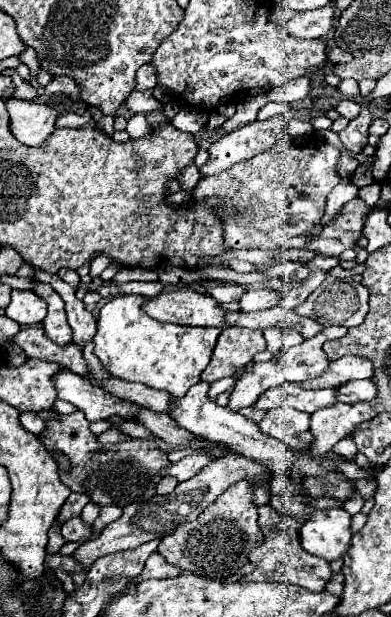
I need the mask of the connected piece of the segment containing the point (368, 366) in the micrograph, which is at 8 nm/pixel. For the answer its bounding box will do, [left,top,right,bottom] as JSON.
[300,355,374,389]

